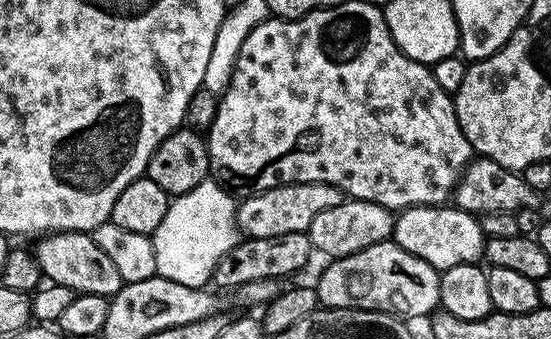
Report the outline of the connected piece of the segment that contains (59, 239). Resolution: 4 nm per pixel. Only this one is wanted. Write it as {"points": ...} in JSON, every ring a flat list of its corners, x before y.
{"points":[[54,231,37,243,40,244,34,247,34,254,40,266,40,274,49,284,57,283,78,295,111,297,120,292,122,284,118,269,111,263,110,257,98,249,89,232]]}

